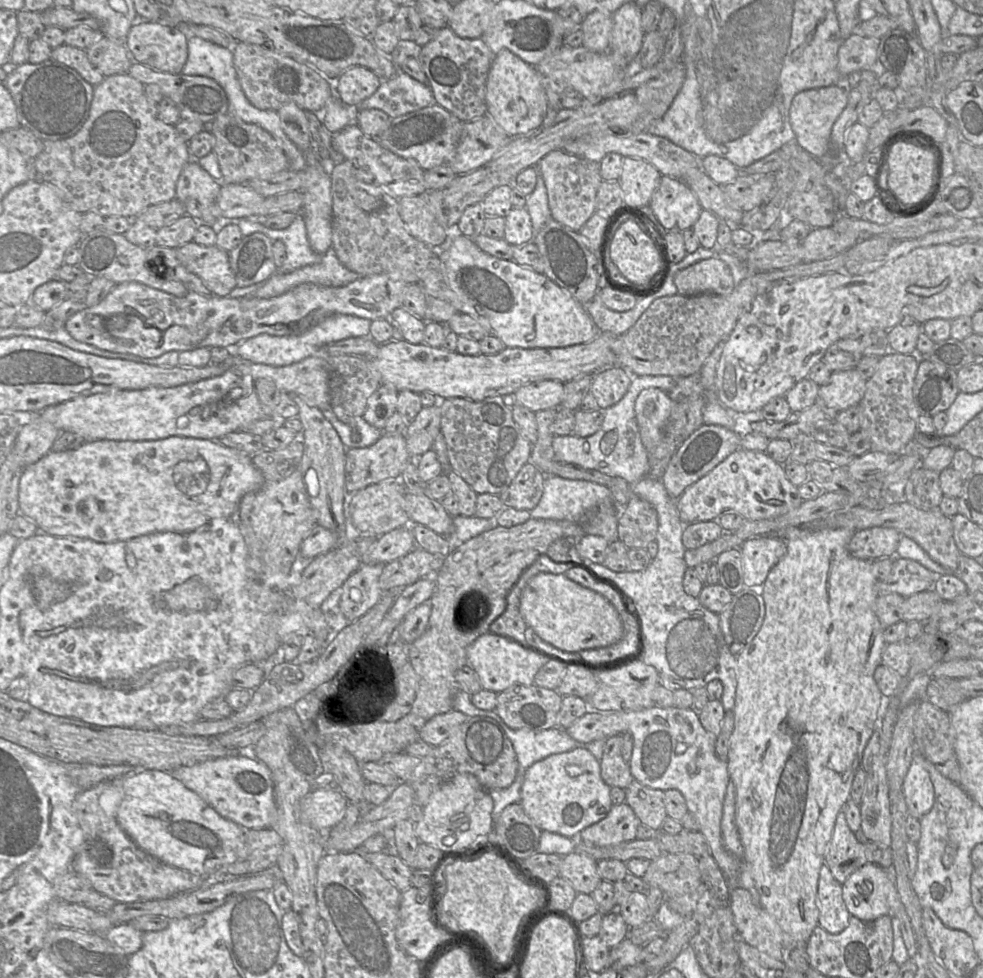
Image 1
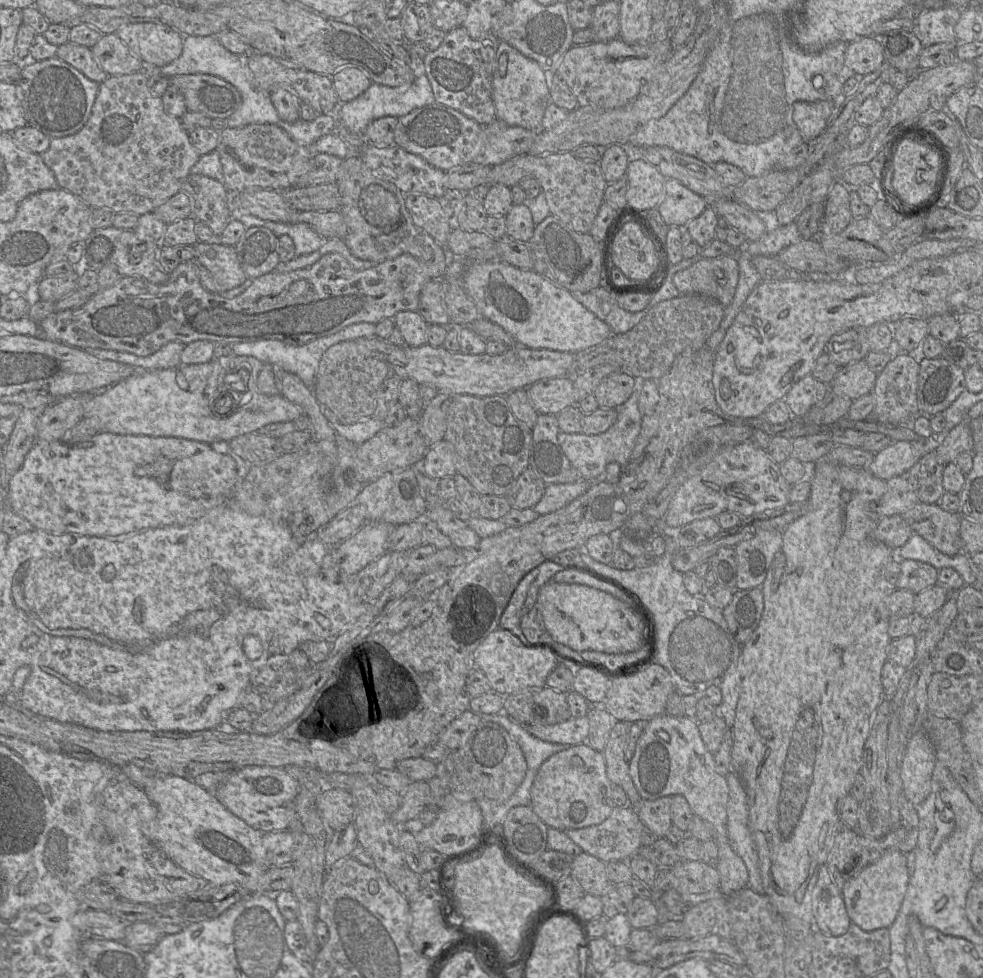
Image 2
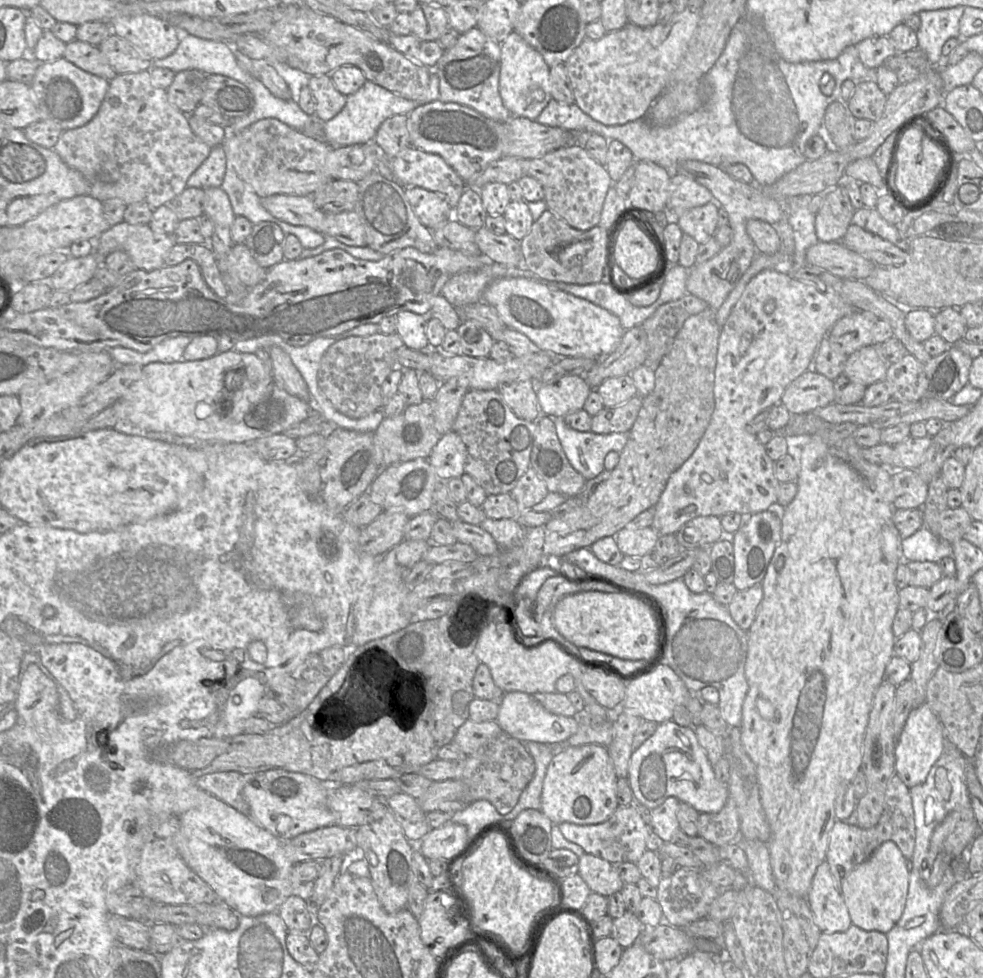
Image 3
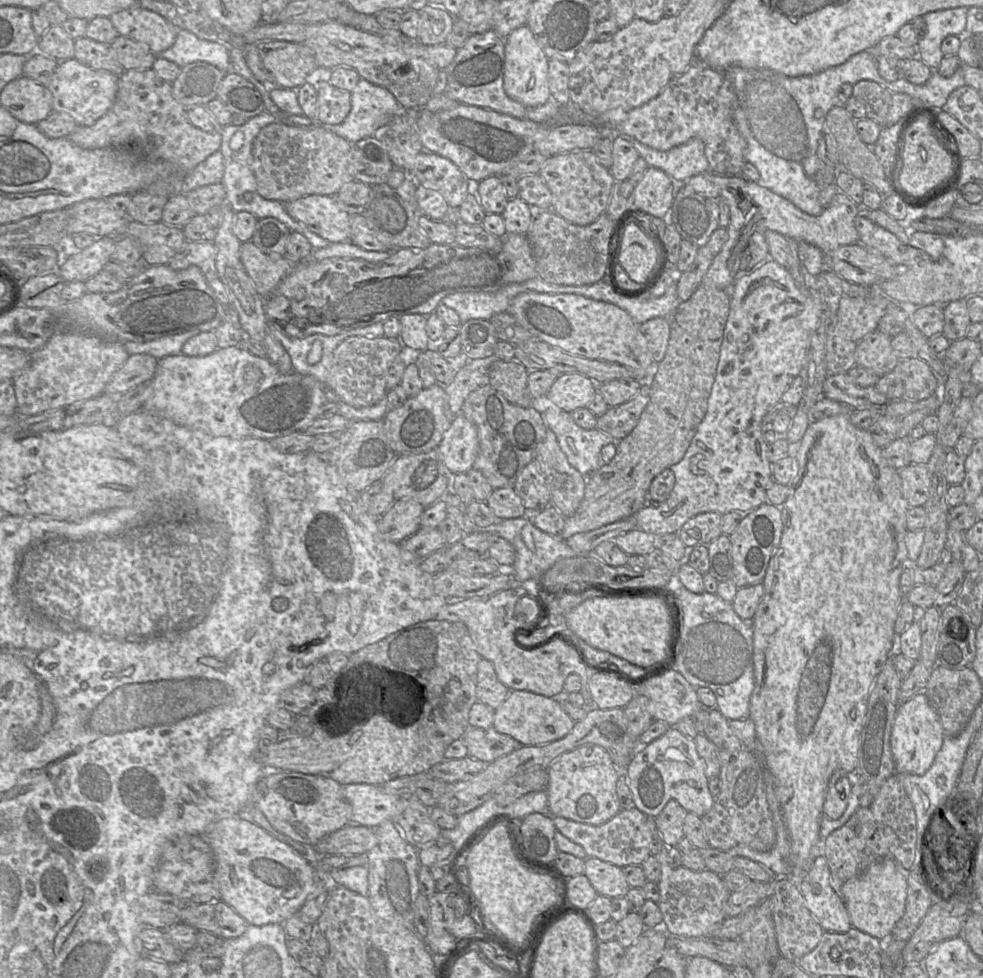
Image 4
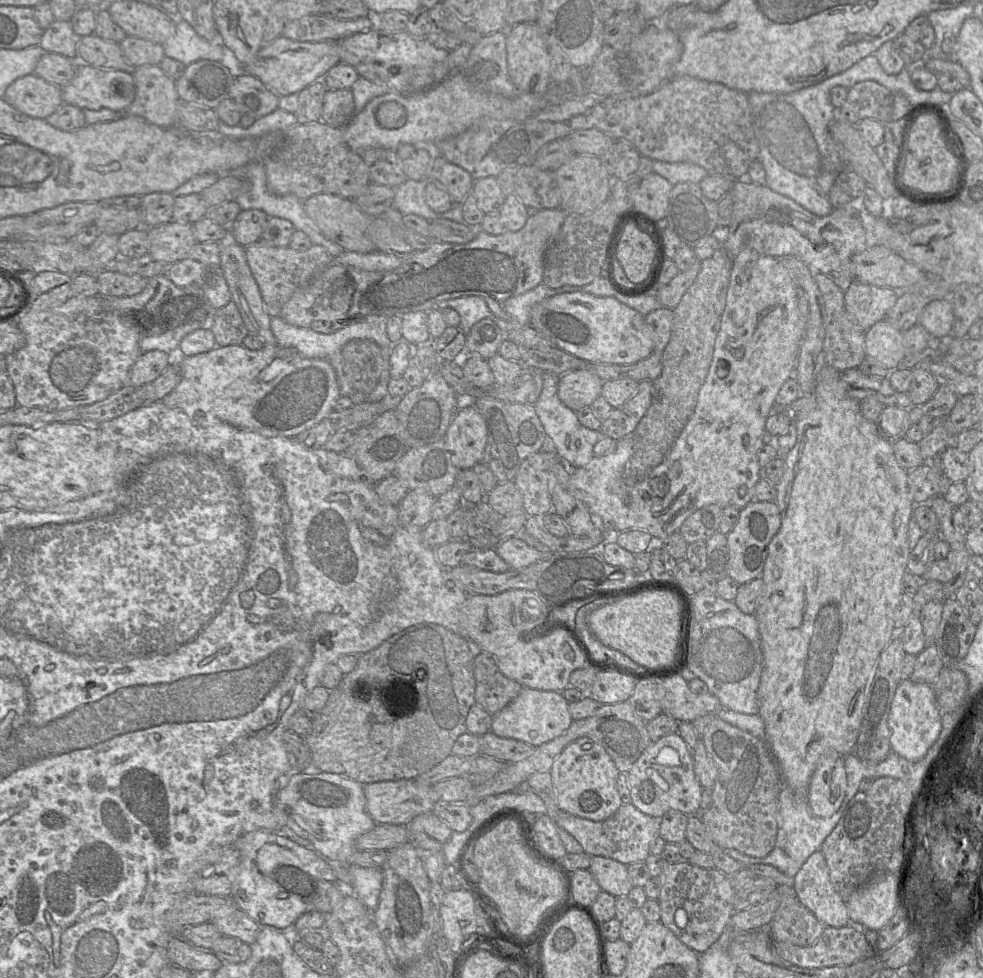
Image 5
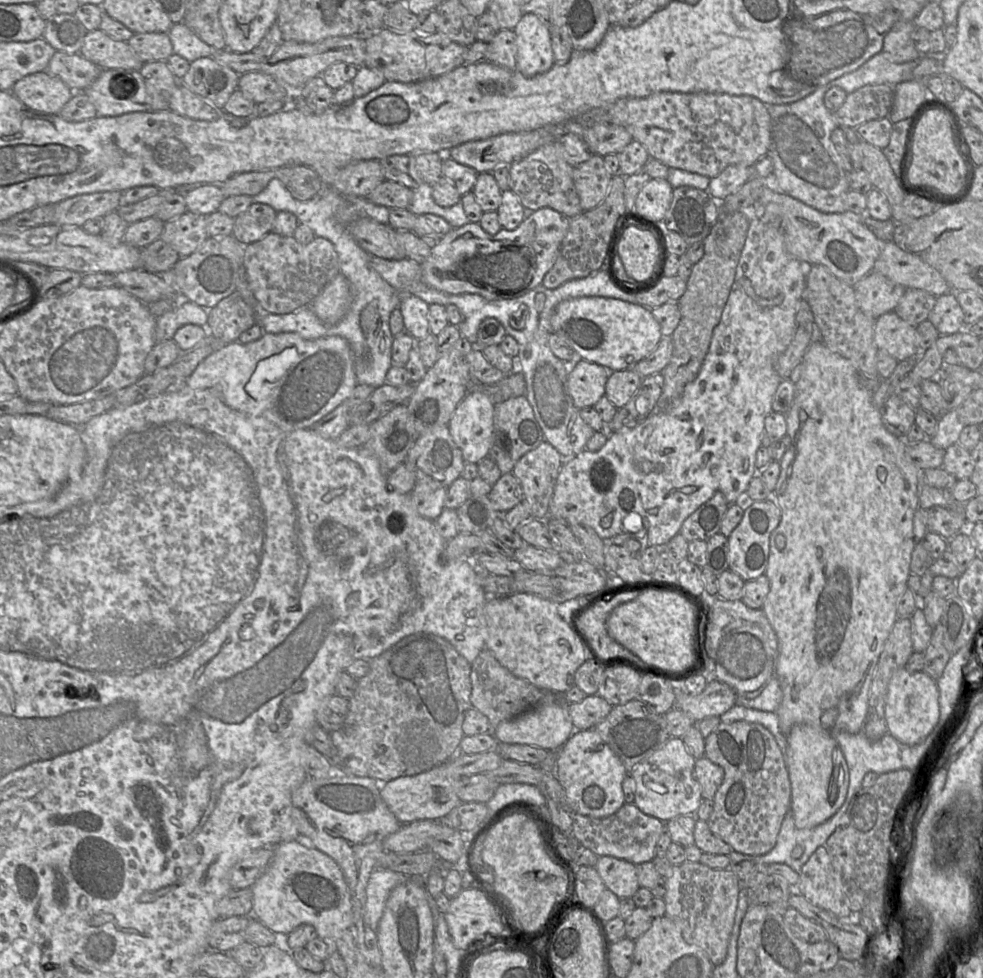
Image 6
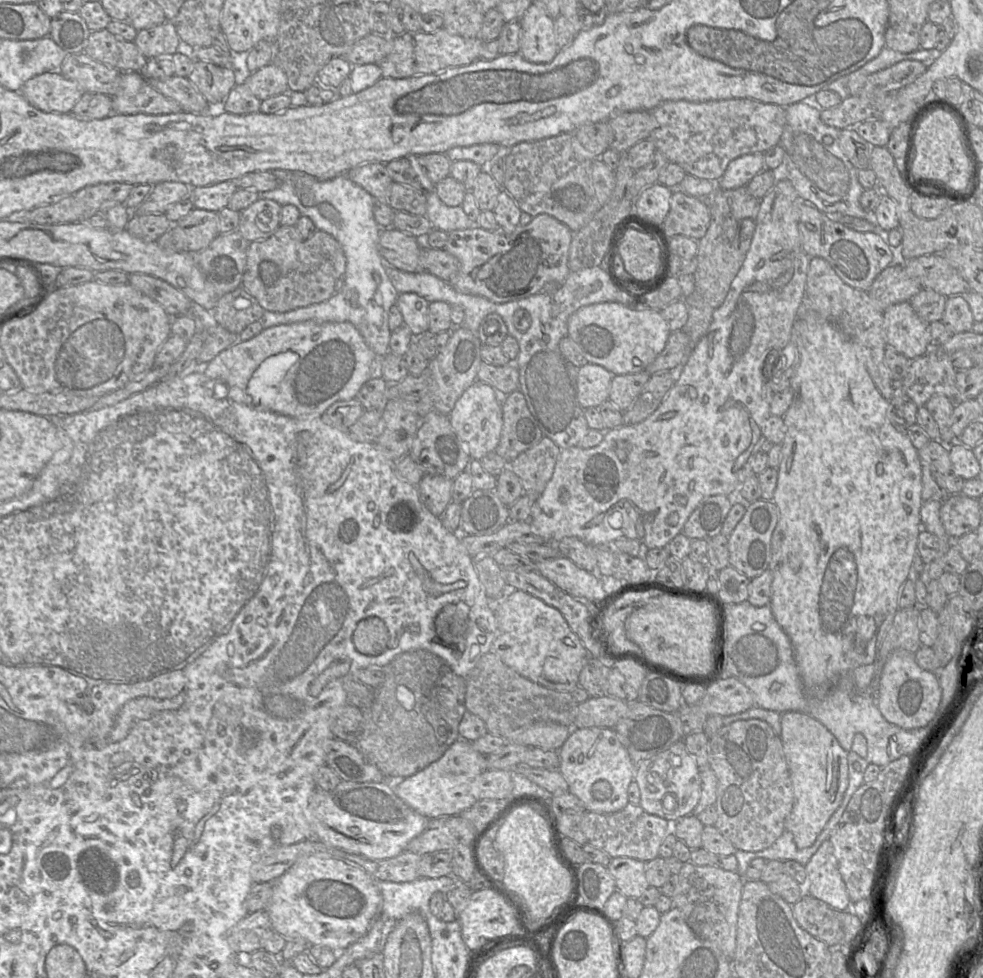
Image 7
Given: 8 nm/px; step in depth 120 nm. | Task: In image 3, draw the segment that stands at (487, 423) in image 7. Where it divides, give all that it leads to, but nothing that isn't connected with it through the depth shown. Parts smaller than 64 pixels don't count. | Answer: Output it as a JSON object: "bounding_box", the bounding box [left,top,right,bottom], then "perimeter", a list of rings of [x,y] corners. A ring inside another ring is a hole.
{"bounding_box":[428,430,467,479],"perimeter":[[[453,430],[441,436],[432,449],[428,461],[442,479],[461,478],[465,473],[467,447]]]}

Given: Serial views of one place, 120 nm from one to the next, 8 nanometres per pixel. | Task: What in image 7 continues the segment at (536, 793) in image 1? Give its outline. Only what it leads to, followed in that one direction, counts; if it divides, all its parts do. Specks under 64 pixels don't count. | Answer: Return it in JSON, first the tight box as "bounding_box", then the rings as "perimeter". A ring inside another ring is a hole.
{"bounding_box":[558,728,636,813],"perimeter":[[[571,728],[558,751],[558,770],[568,784],[568,791],[578,797],[587,811],[614,813],[628,803],[628,787],[635,780],[636,766],[613,728]]]}

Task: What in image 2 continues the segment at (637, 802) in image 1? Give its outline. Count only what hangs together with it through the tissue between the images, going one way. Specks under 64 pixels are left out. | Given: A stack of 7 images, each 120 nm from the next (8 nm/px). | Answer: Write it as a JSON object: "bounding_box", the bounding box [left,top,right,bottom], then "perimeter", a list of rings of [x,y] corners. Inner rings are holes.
{"bounding_box":[636,796,671,837],"perimeter":[[[664,796],[655,800],[642,799],[636,809],[639,819],[645,828],[648,828],[659,837],[665,837],[671,827],[671,798]]]}

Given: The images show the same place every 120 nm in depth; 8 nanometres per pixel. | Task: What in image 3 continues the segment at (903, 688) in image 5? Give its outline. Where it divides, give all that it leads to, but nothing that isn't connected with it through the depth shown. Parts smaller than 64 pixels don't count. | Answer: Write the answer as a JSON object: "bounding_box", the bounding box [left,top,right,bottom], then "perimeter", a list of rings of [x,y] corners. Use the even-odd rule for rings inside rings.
{"bounding_box":[895,703,944,788],"perimeter":[[[927,703],[910,712],[895,745],[895,772],[908,788],[925,782],[932,766],[944,751],[944,738],[943,725]]]}

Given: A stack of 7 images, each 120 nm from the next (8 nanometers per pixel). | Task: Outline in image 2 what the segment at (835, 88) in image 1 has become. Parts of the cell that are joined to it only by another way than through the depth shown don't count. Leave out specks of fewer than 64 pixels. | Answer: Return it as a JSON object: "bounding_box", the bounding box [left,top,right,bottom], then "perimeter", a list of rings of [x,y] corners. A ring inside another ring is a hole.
{"bounding_box":[793,101,835,142],"perimeter":[[[796,101],[793,105],[793,120],[804,142],[811,142],[826,129],[834,112],[835,101]]]}

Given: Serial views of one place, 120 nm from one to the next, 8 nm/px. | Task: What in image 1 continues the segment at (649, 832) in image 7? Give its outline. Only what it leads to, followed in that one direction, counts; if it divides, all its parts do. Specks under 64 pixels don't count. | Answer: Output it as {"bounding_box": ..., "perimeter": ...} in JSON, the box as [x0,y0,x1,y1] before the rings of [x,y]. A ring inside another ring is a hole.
{"bounding_box":[579,804,640,847],"perimeter":[[[628,804],[612,805],[604,819],[580,832],[579,840],[600,847],[633,841],[640,823]]]}

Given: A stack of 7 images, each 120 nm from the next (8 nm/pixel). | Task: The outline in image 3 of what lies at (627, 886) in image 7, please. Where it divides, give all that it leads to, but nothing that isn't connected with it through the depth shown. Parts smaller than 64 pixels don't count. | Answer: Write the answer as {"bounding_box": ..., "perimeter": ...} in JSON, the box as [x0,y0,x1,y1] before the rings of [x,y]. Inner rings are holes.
{"bounding_box":[578,852,624,897],"perimeter":[[[586,852],[579,857],[578,874],[592,892],[605,897],[621,891],[624,886],[614,864]]]}

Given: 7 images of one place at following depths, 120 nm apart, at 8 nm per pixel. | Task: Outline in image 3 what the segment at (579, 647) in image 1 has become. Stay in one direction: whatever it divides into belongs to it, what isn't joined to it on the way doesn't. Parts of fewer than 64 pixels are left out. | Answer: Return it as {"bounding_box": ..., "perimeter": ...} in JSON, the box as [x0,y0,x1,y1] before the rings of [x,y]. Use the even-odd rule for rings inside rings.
{"bounding_box":[553,591,656,660],"perimeter":[[[585,591],[564,596],[554,608],[553,623],[557,631],[576,647],[586,647],[626,660],[645,660],[655,651],[656,622],[651,609],[643,602],[622,593]]]}

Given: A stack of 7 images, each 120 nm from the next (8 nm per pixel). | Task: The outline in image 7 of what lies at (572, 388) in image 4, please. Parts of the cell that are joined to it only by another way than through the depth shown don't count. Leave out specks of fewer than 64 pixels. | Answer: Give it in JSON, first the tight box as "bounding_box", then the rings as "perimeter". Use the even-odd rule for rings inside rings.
{"bounding_box":[577,363,613,408],"perimeter":[[[587,363],[578,369],[577,399],[582,408],[599,407],[609,399],[613,378],[604,367]]]}

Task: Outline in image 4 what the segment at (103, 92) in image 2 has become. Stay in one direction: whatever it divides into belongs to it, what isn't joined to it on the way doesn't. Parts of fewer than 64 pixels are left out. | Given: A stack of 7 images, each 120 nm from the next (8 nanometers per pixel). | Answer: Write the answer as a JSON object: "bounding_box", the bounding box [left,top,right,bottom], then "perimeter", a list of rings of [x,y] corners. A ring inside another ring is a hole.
{"bounding_box":[66,68,221,197],"perimeter":[[[152,68],[125,70],[118,78],[112,107],[93,125],[78,126],[66,138],[83,149],[137,146],[150,158],[168,161],[174,173],[145,190],[165,197],[180,193],[179,185],[185,176],[221,146],[220,133],[205,132],[189,122],[186,108],[173,97],[171,83],[159,78]]]}

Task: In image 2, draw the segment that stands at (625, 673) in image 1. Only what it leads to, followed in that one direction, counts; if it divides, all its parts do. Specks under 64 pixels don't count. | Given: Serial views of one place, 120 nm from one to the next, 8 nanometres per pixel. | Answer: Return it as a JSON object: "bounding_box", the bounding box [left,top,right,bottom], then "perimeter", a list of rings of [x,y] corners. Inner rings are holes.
{"bounding_box":[602,661,675,723],"perimeter":[[[652,661],[638,665],[625,675],[609,677],[609,679],[610,687],[602,707],[616,721],[625,723],[648,722],[653,717],[664,714],[668,696],[675,691],[669,672]]]}

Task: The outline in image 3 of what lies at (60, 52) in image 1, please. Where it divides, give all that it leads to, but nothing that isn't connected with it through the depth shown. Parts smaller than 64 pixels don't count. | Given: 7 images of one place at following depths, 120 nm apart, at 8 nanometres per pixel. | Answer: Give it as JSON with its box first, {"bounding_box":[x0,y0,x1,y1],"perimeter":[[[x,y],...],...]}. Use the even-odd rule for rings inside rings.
{"bounding_box":[63,39,117,81],"perimeter":[[[74,39],[66,43],[63,58],[78,68],[108,81],[117,74],[104,58],[98,46]]]}

